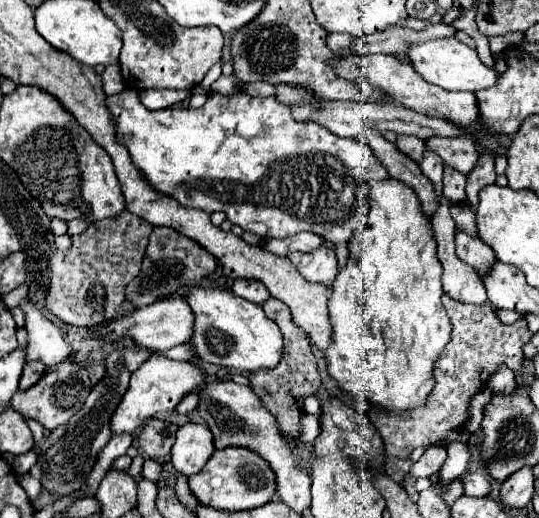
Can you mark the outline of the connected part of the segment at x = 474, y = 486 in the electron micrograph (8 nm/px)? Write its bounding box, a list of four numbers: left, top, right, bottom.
[461,473,491,497]

